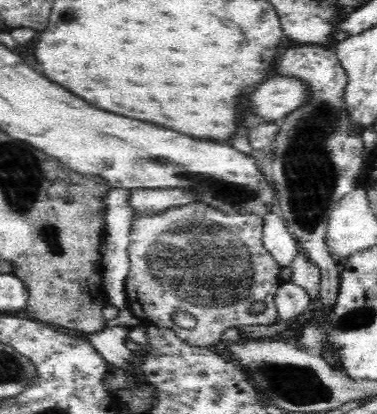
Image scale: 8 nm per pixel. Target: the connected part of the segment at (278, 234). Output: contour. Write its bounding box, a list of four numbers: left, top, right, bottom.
[262,211,298,267]

